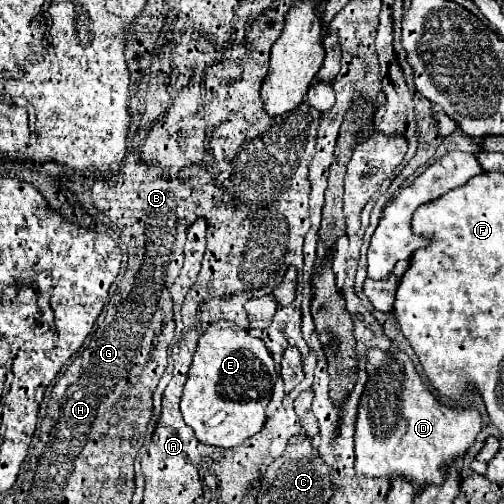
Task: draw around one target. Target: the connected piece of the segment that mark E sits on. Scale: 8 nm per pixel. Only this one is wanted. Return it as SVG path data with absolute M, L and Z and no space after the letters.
M226 320L214 322L198 340L198 348L194 352L188 380L184 384L184 394L180 400L184 422L194 430L196 438L202 444L214 444L220 448L238 446L262 430L266 422L266 406L272 398L276 380L278 380L278 374L276 374L272 356L260 338L250 336L238 324L232 324Z

